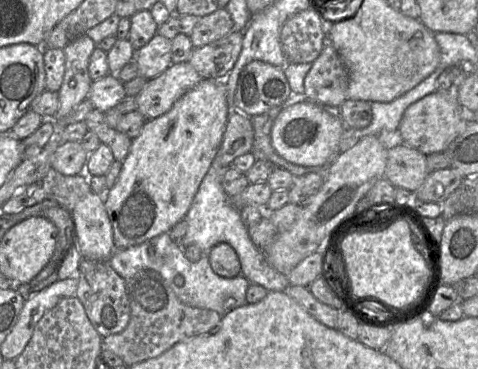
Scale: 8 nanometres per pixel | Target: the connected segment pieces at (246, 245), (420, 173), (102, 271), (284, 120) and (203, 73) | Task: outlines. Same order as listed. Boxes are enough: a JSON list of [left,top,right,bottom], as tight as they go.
[[179,160,290,291],[384,144,429,192],[76,258,131,338],[271,102,344,166],[188,31,243,81]]

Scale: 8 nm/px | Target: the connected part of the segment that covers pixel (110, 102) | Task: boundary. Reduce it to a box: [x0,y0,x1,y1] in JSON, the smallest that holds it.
[88,73,126,113]

